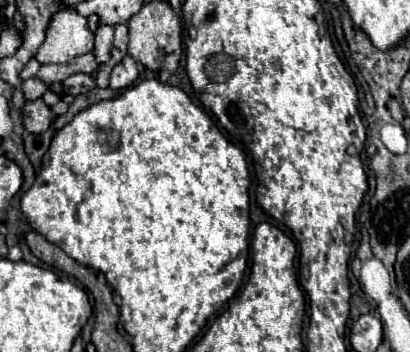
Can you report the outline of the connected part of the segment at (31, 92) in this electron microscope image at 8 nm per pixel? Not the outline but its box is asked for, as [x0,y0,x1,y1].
[20,78,46,102]

